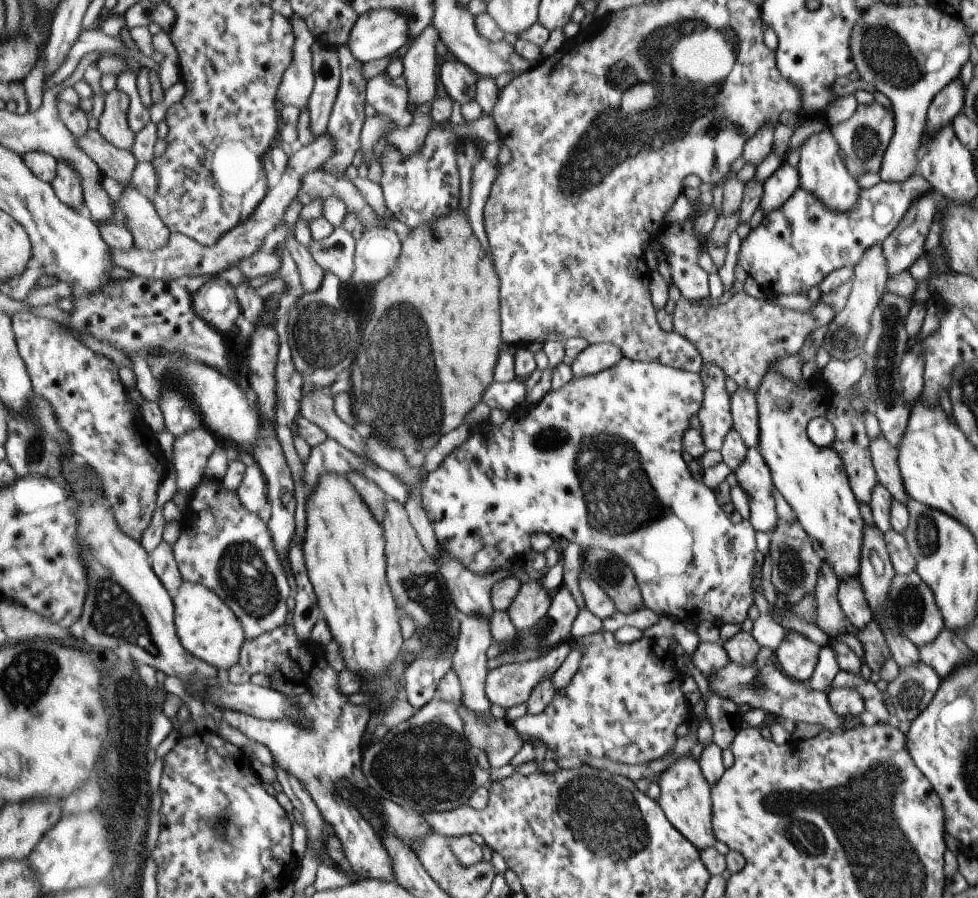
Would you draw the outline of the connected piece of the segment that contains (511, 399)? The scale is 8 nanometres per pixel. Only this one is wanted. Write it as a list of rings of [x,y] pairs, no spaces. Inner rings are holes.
[[[515,378],[512,381],[500,383],[493,381],[486,390],[482,402],[492,408],[501,408],[507,413],[513,412],[520,405],[527,402],[528,386],[525,380]]]

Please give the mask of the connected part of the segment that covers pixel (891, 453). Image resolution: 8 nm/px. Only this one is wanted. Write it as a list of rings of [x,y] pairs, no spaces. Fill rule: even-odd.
[[[879,435],[869,439],[868,449],[878,482],[885,487],[893,499],[906,506],[906,500],[909,498],[903,490],[901,477],[898,473],[896,448],[889,444],[883,435]]]

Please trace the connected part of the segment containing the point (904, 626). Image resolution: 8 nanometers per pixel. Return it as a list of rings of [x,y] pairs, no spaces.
[[[913,570],[909,574],[895,574],[884,602],[884,613],[891,617],[893,624],[904,634],[915,646],[931,642],[944,627],[939,607],[935,604],[931,589],[919,578]]]

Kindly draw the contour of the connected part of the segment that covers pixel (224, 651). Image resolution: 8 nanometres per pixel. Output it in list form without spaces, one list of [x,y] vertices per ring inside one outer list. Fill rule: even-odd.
[[[184,581],[174,603],[178,635],[187,650],[222,673],[237,663],[241,664],[241,654],[247,640],[246,630],[235,611],[213,589],[199,582]]]

